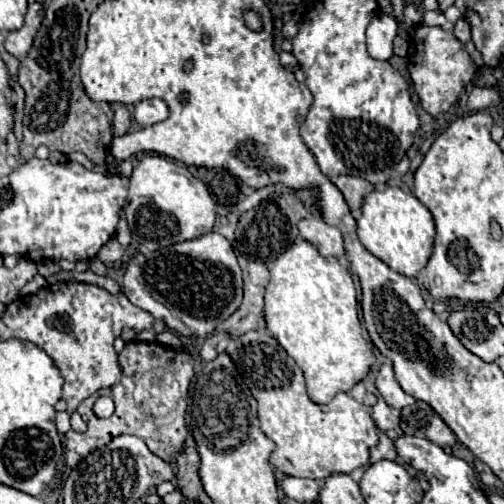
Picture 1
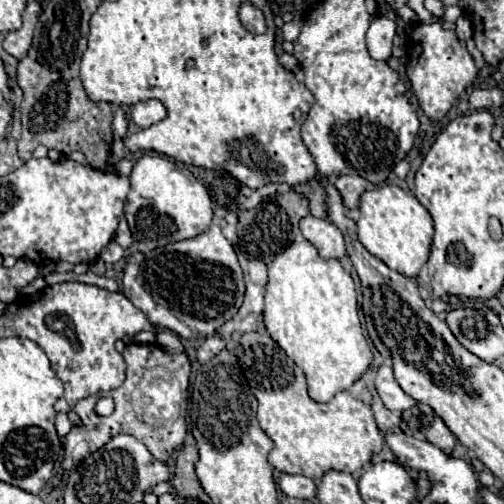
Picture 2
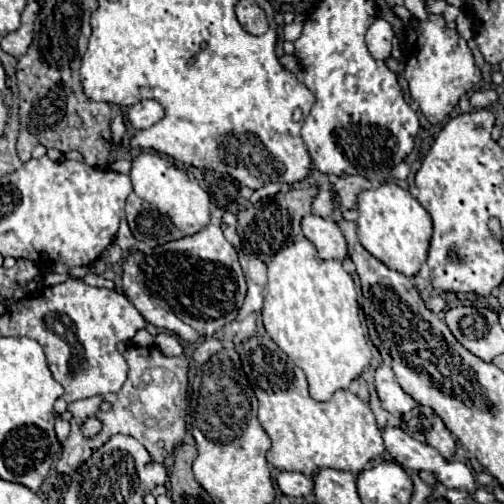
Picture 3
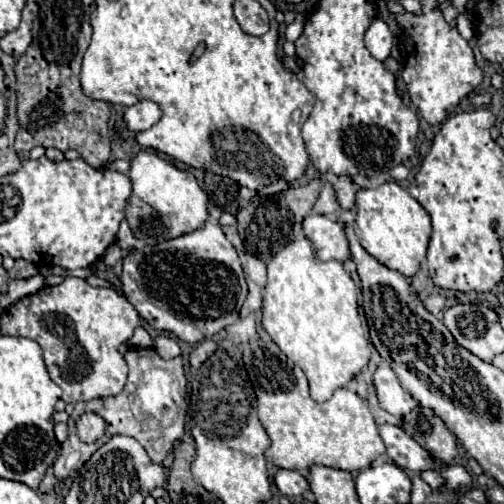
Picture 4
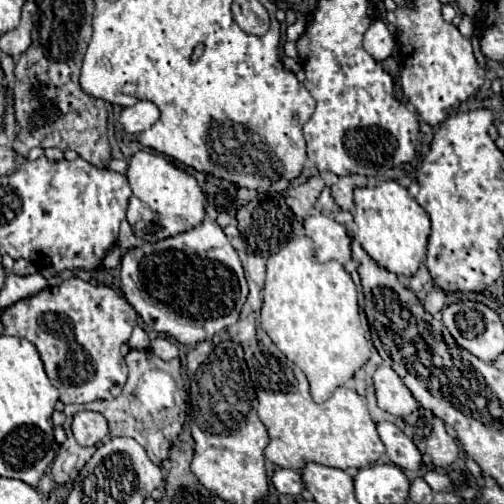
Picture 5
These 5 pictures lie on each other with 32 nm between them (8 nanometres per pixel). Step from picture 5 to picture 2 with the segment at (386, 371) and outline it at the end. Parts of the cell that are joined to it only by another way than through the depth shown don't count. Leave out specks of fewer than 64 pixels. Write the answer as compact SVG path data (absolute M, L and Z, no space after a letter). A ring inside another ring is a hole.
M382 364L378 368L378 374L376 374L376 390L378 390L382 402L384 402L384 406L388 410L404 412L404 410L408 410L408 408L412 408L416 404L416 400L412 396L408 396L400 388L400 384L396 382L390 364Z

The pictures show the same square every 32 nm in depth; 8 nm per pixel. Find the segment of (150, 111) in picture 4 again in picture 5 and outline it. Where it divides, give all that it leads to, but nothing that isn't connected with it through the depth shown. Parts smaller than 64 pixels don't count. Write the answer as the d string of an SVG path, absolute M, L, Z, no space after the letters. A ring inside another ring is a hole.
M140 100L134 106L122 110L120 130L126 134L140 134L140 132L148 130L158 118L160 118L158 108L148 100Z

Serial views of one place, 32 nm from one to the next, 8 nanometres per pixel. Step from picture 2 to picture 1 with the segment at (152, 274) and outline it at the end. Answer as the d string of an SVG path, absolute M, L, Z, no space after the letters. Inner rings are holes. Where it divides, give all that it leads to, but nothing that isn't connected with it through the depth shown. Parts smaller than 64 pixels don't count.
M214 226L194 240L166 246L150 256L134 254L126 266L122 292L134 306L146 310L154 320L162 320L172 332L196 338L196 332L212 334L240 308L244 284L232 244Z

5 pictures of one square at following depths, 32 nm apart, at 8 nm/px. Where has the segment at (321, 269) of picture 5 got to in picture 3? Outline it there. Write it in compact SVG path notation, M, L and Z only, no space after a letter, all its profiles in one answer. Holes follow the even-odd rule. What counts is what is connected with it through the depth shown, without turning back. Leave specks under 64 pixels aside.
M306 238L292 242L270 260L262 316L270 338L304 370L310 396L318 402L326 402L336 390L348 388L370 364L372 354L358 318L352 276L338 260L320 260L314 244Z

